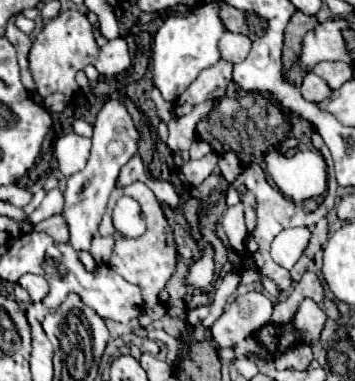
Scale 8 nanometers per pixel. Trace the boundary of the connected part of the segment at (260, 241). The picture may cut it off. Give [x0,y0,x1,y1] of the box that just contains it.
[246,132,338,290]

